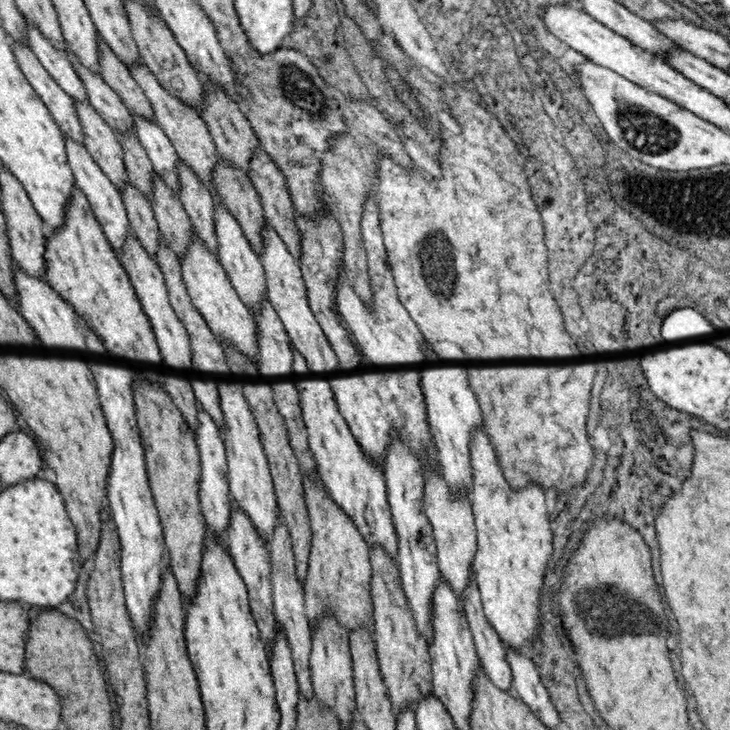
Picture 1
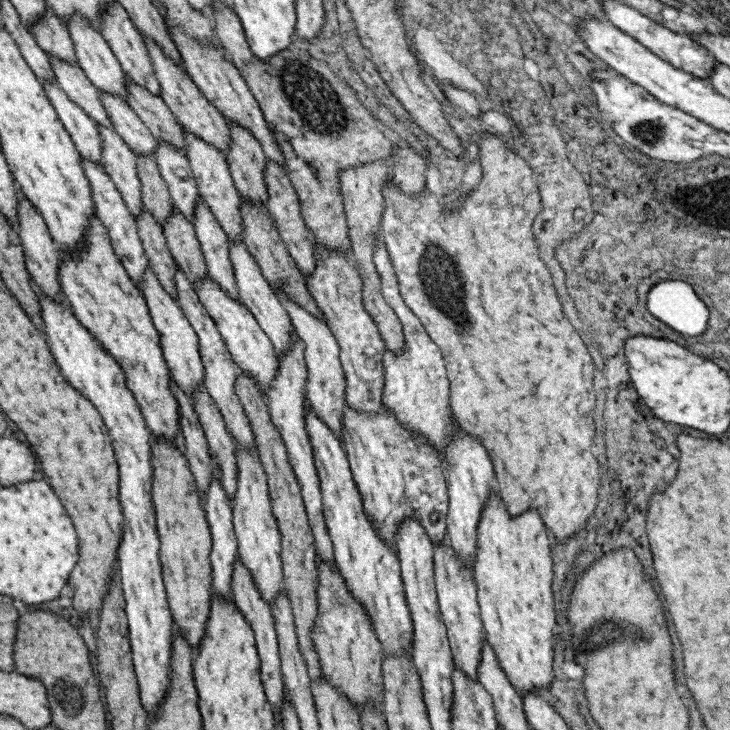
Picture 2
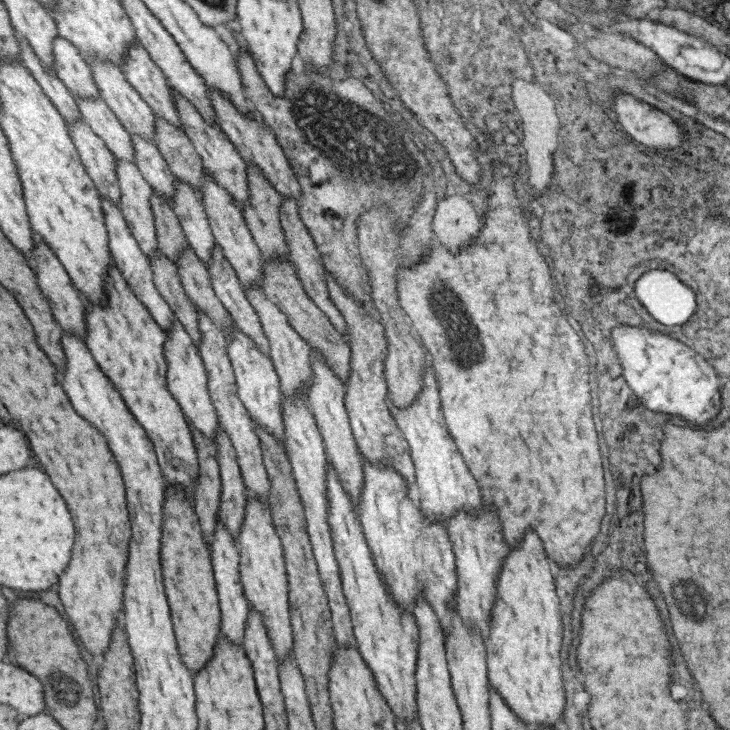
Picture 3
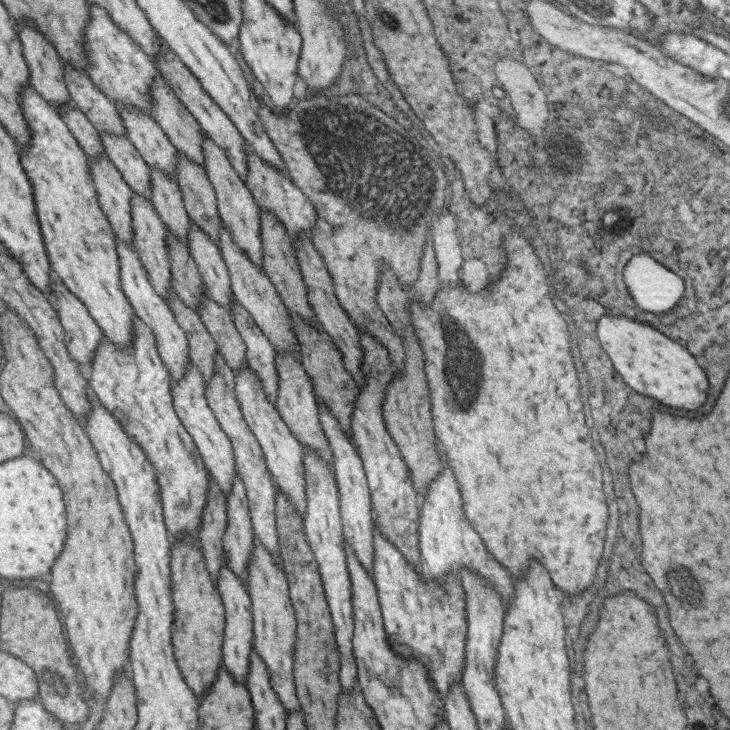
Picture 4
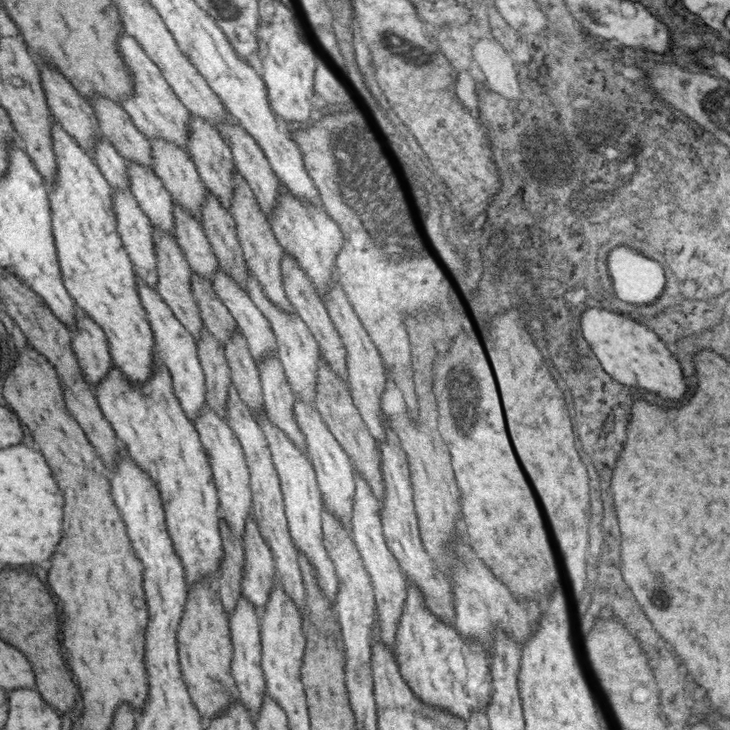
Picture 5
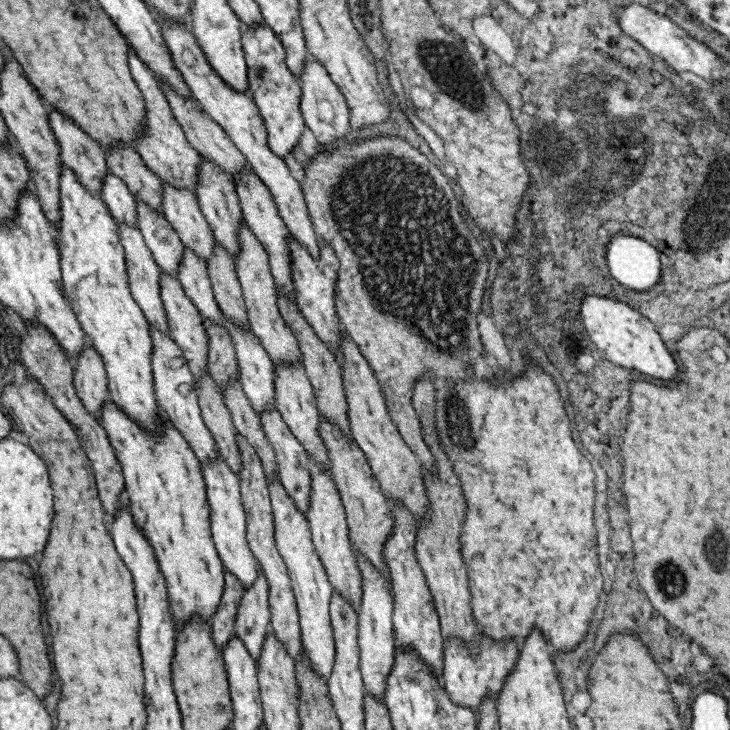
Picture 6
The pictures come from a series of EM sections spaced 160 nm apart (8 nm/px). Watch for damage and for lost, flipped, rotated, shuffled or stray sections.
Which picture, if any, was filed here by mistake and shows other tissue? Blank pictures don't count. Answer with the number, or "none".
none

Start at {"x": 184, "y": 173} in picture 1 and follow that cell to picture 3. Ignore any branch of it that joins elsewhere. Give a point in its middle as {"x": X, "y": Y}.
{"x": 224, "y": 280}

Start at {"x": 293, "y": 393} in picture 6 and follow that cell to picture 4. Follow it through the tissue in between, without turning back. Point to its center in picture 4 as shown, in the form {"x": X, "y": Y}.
{"x": 251, "y": 287}

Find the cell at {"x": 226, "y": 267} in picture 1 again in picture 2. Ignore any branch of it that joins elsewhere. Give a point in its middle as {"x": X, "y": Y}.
{"x": 253, "y": 290}

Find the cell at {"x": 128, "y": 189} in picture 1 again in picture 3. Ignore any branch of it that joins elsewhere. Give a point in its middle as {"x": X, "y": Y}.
{"x": 164, "y": 272}

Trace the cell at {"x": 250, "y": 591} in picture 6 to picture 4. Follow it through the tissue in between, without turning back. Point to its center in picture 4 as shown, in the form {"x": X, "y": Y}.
{"x": 237, "y": 539}

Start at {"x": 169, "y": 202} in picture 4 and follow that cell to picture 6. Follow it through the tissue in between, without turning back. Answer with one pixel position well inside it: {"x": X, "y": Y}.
{"x": 193, "y": 276}

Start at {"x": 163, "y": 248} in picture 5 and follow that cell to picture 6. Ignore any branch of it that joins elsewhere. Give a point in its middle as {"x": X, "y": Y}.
{"x": 184, "y": 321}

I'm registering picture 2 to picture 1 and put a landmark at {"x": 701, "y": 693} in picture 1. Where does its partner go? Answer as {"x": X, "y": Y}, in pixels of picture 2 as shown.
{"x": 701, "y": 700}

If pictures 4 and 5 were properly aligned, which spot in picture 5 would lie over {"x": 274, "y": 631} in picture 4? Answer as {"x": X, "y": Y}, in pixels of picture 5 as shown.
{"x": 283, "y": 627}

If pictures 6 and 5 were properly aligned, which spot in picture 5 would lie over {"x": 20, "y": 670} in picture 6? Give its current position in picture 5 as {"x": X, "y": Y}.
{"x": 24, "y": 668}

